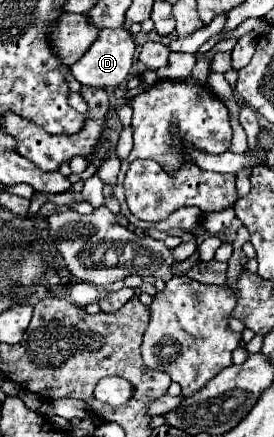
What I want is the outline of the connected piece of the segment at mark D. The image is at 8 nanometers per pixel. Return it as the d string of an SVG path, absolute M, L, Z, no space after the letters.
M105 28L101 30L99 38L91 44L91 48L83 54L83 58L71 66L71 72L75 80L81 82L83 86L115 88L127 80L127 74L133 62L133 54L135 54L135 44L133 44L131 34L125 28L115 28L115 30Z

